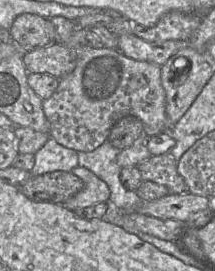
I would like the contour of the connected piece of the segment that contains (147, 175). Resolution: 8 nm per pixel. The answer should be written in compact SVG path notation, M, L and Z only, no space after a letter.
M171 152L151 156L137 167L142 181L152 181L168 188L169 194L183 194L188 187L183 177L178 173L176 160Z

